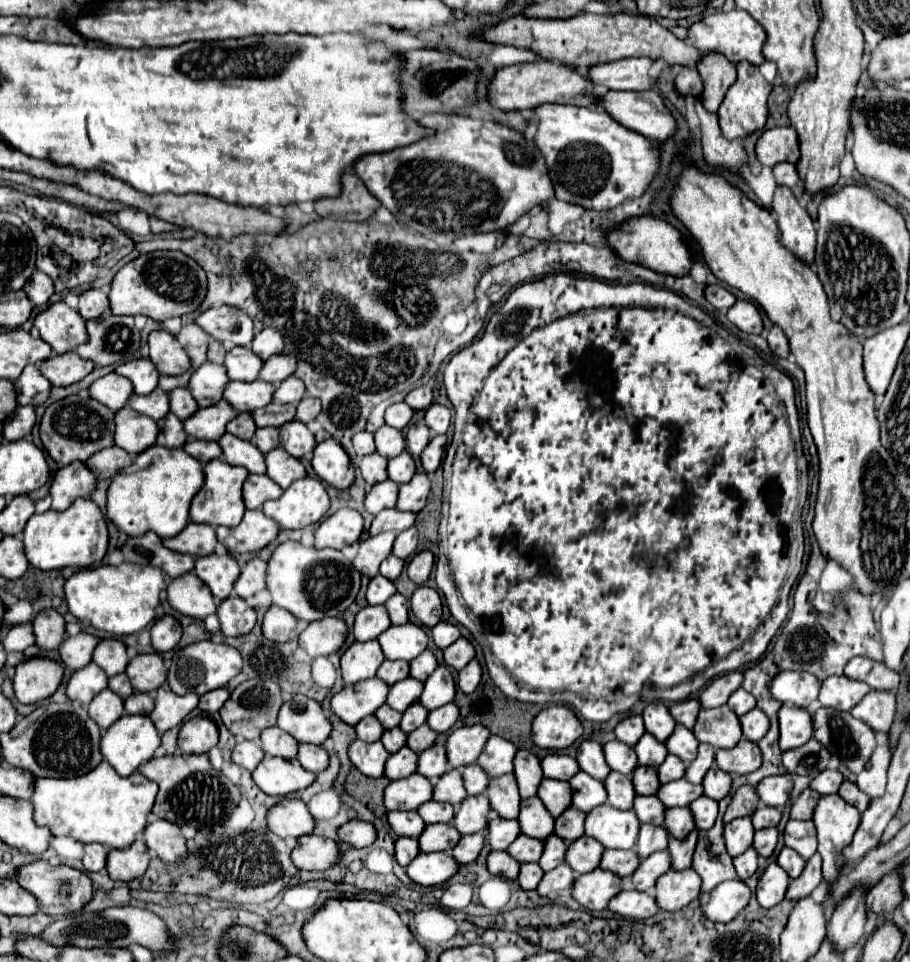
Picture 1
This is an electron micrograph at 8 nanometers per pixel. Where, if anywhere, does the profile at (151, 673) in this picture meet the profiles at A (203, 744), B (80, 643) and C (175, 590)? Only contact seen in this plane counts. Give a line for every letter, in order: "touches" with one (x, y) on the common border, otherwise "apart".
A: apart
B: apart
C: apart

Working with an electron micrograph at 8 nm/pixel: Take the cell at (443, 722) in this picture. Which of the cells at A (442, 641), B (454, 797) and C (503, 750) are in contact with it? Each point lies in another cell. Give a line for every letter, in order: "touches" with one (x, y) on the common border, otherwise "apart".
A: apart
B: apart
C: apart

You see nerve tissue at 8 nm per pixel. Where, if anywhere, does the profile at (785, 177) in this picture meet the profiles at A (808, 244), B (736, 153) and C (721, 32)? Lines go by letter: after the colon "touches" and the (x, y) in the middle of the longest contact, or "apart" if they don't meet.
A: touches (791, 190)
B: apart
C: apart

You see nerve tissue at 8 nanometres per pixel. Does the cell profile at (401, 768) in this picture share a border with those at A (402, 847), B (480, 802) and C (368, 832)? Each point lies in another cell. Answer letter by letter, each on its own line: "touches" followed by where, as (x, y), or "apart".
A: apart
B: apart
C: apart

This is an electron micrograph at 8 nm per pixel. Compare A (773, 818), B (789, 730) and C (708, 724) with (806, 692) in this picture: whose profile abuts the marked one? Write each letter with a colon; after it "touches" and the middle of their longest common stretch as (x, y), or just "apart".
A: apart
B: touches (796, 705)
C: apart

